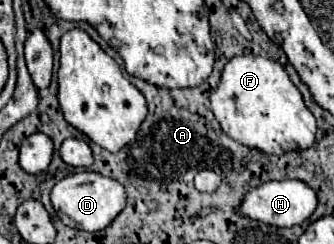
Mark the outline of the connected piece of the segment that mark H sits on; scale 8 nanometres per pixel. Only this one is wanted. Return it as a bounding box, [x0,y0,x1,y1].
[237,180,317,228]

